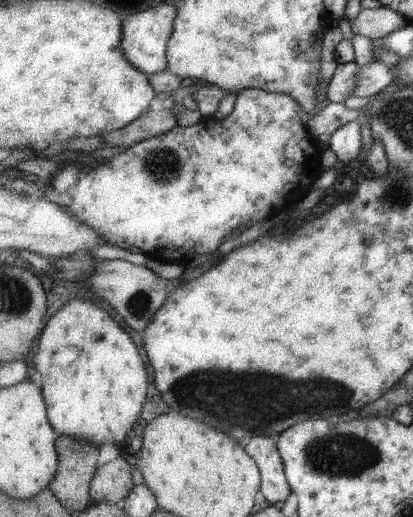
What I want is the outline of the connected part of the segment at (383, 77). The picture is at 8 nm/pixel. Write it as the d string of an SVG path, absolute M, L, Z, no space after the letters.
M371 61L369 64L359 67L356 74L357 88L353 91L353 96L373 96L379 94L382 88L387 88L389 84L395 83L397 74L391 67L385 66L379 61Z

